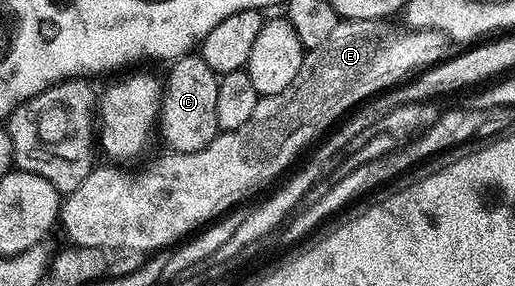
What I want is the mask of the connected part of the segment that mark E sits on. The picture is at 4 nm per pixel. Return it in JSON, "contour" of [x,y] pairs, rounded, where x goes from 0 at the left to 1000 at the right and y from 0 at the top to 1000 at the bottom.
{"contour":[[[757,66],[658,70],[652,108],[645,108],[645,122],[637,122],[621,164],[592,175],[575,276],[567,276],[551,318],[518,339],[503,336],[497,388],[489,388],[489,416],[482,416],[474,444],[458,444],[458,458],[425,462],[398,521],[371,535],[317,531],[317,549],[307,549],[278,584],[270,619],[258,619],[237,591],[177,591],[163,640],[155,640],[148,668],[126,678],[120,706],[117,780],[128,794],[128,815],[138,829],[134,839],[179,874],[223,878],[221,871],[237,867],[315,878],[445,745],[470,710],[478,675],[520,643],[530,619],[544,615],[569,570],[571,545],[616,465],[631,469],[650,427],[670,413],[713,346],[767,308],[798,262],[852,224],[868,196],[870,133],[852,101],[771,101],[765,80]]]}

